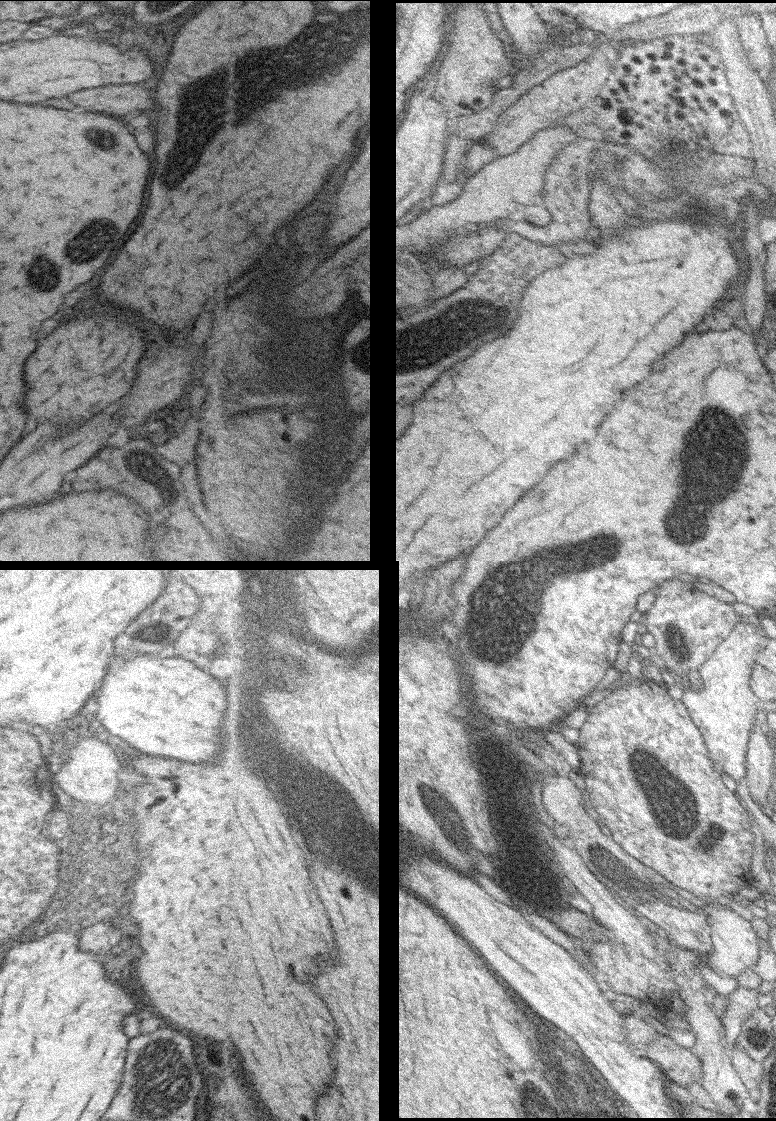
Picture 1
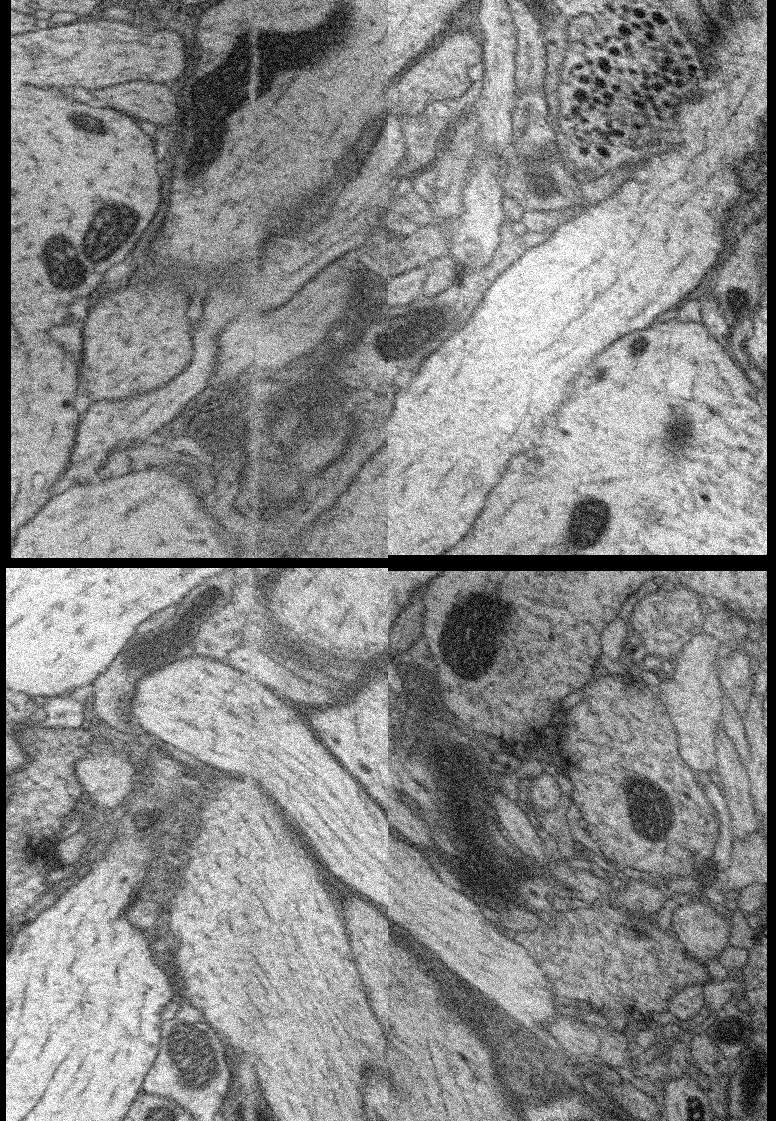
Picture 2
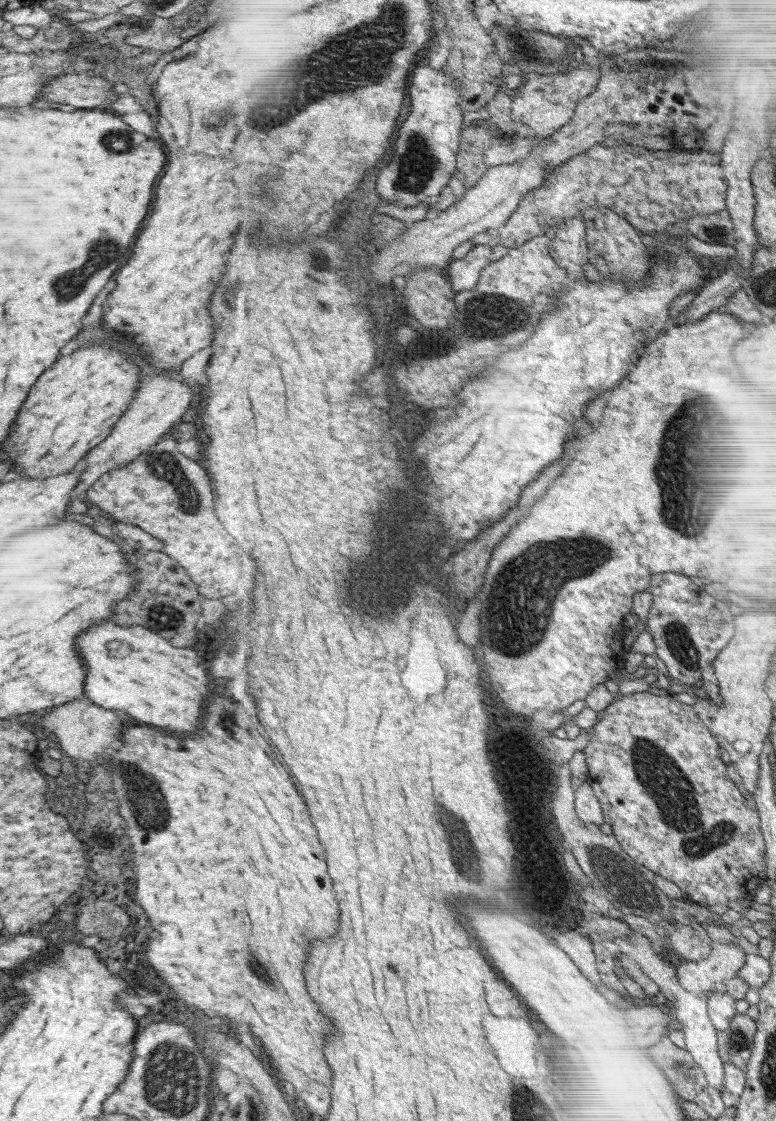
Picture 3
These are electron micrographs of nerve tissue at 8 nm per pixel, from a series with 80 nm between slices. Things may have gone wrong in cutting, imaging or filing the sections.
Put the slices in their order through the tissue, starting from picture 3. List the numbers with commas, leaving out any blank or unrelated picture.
3, 1, 2

